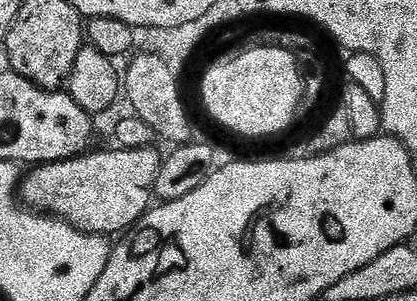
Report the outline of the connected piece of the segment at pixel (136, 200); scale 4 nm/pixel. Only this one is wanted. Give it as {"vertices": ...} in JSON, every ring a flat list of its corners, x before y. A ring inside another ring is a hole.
{"vertices":[[145,147,135,151,91,150,85,155,77,155,75,159,65,159,63,163,43,163,35,166,30,176,20,183,20,199,25,206,39,212,63,219,78,231,89,235,104,235,118,237,130,230,152,206,155,198,154,186,158,176,158,166,162,164,163,156,157,155,154,147]]}

